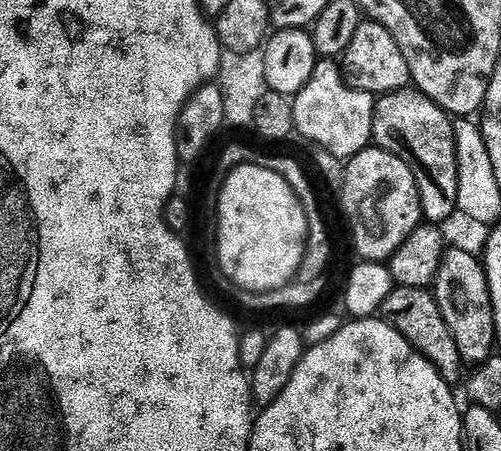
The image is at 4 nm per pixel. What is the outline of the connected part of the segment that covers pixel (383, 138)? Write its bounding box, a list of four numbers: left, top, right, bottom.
[373,87,460,223]

